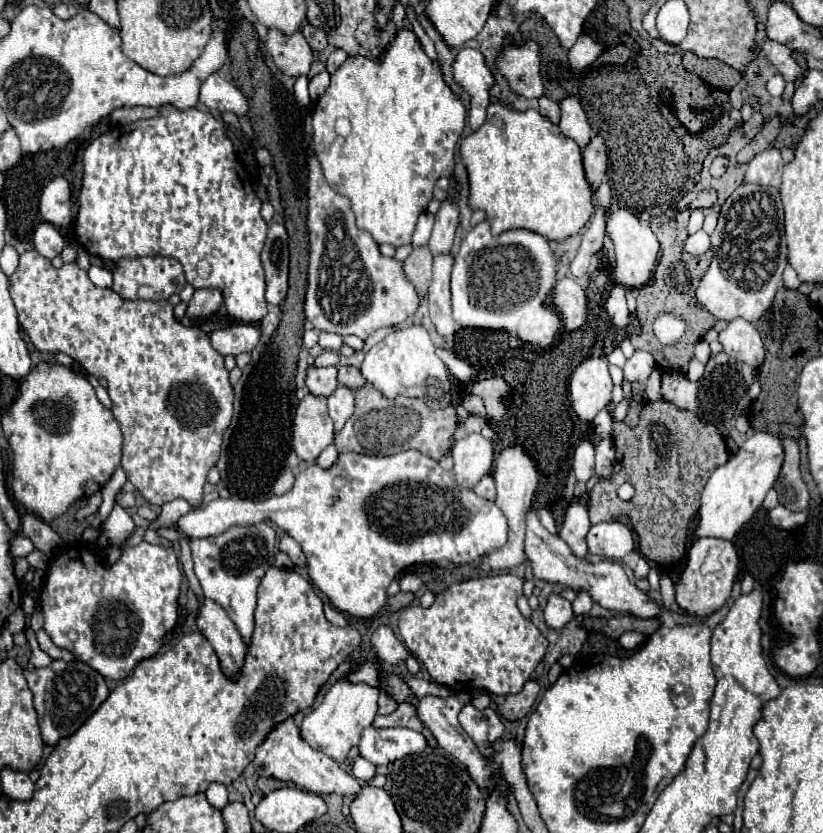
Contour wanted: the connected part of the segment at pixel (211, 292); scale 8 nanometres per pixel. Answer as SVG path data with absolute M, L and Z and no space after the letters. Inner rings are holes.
M202 288L194 292L194 298L188 302L186 316L190 320L206 320L218 312L222 306L222 294L216 288Z

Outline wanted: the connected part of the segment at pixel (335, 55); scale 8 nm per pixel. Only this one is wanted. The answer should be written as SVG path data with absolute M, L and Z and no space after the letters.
M334 50L330 56L328 56L328 60L326 60L326 66L328 66L328 72L332 74L332 72L336 72L336 68L340 68L340 64L344 64L344 60L346 60L348 56L346 56L346 52L344 50Z

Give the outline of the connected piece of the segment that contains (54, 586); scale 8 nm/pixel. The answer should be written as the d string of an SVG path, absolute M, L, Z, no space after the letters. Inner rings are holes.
M140 542L136 546L126 546L116 564L102 566L86 544L66 546L56 558L50 560L46 570L44 588L40 594L44 632L58 648L70 650L78 660L86 662L104 678L122 680L138 662L158 654L164 634L174 628L178 620L180 584L182 570L172 548Z

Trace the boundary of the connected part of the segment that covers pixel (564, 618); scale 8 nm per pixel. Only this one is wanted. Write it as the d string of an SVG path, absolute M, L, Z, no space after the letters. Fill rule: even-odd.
M552 594L548 598L548 604L544 608L544 618L550 628L562 628L564 624L568 624L572 620L572 616L574 616L574 612L572 612L572 604L568 600L564 600L560 594Z

